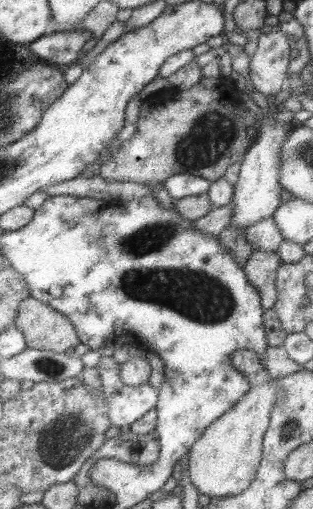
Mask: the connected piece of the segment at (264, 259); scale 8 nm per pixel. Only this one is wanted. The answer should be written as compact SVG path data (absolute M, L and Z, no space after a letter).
M254 250L244 266L244 269L250 275L251 283L261 295L263 310L270 309L275 303L276 291L274 281L280 263L281 260L275 252Z

